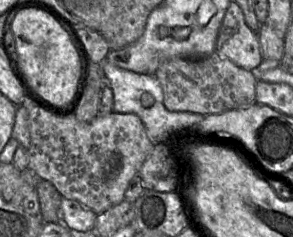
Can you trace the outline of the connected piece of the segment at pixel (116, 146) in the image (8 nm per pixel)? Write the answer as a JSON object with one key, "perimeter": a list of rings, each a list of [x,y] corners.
{"perimeter":[[[23,96],[23,104],[28,108],[30,146],[28,169],[38,179],[52,183],[64,198],[75,199],[92,209],[97,215],[121,203],[131,179],[139,174],[142,164],[151,153],[154,144],[148,138],[140,118],[132,113],[99,114],[91,122],[79,121],[75,115],[55,116]]]}

